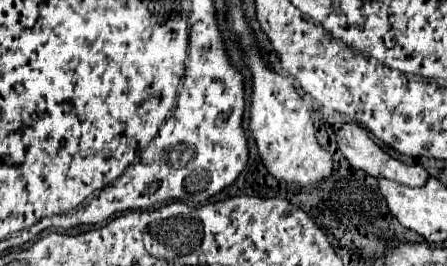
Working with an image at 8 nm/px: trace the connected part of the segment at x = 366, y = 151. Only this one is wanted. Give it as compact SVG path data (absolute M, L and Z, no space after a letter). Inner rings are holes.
M347 122L337 130L337 146L351 162L351 166L365 170L371 176L383 174L385 178L391 178L405 186L423 186L423 180L429 176L423 166L405 164L389 156L373 142L363 126L353 122Z

